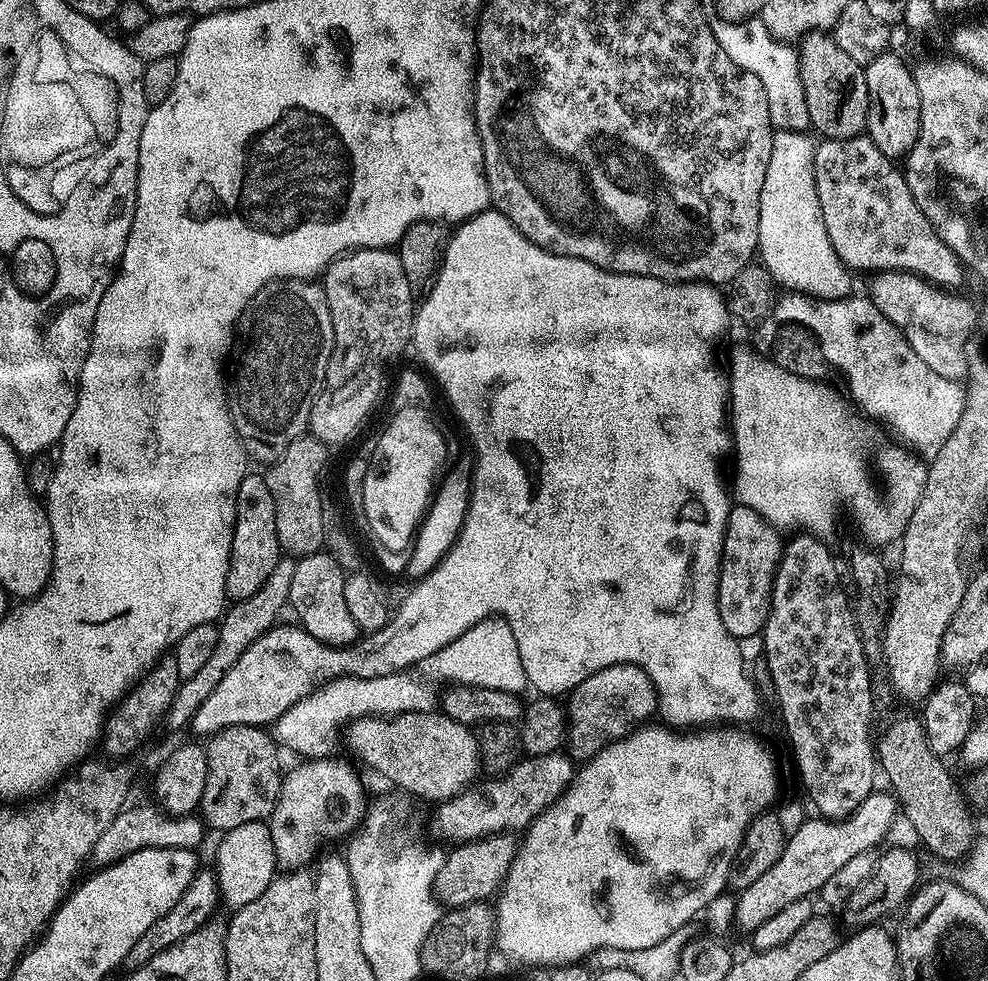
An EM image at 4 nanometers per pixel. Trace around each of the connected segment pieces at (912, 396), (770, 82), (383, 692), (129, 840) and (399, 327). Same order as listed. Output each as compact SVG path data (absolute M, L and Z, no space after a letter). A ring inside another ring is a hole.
M788 290L777 299L774 316L780 322L800 324L813 332L829 365L838 368L848 378L856 395L855 403L860 403L869 412L869 417L881 416L889 420L917 453L928 458L935 456L942 442L950 438L954 426L958 426L958 418L962 418L965 385L960 380L944 378L937 371L930 370L930 366L914 354L898 326L894 326L894 322L890 322L890 318L886 318L867 295L819 300Z
M719 18L711 21L714 38L718 38L718 46L730 54L730 59L742 70L750 70L758 82L762 82L762 90L766 90L766 102L770 102L770 118L777 129L788 129L804 132L809 127L806 110L806 94L802 90L800 77L800 54L791 43L776 40L766 30L760 19L746 22L726 22Z
M392 672L378 678L339 676L313 688L308 696L286 710L282 718L284 744L300 758L324 758L331 753L328 751L335 746L336 735L339 732L341 735L342 727L357 716L423 712L425 708L423 686L404 672Z
M151 803L140 804L137 808L133 806L125 807L123 812L119 812L102 830L102 838L94 842L94 850L90 857L91 863L96 863L97 869L109 868L122 858L134 854L138 850L150 850L151 848L191 848L199 849L199 844L204 840L206 825L199 815L191 816L170 816L167 812Z
M357 248L337 256L322 273L326 302L330 306L330 318L334 326L334 346L326 370L326 378L318 398L313 402L308 419L308 432L315 440L335 446L344 444L364 423L380 396L384 384L384 367L412 342L412 322L418 307L412 301L414 289L402 270L400 253L387 248Z

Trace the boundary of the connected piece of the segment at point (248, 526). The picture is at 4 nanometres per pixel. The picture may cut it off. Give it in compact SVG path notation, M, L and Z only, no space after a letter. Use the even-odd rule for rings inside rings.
M255 470L249 471L242 478L235 497L236 521L226 574L226 594L229 601L239 602L262 590L262 584L266 578L270 578L270 570L274 570L282 558L282 549L276 537L274 498L267 479L261 473L259 476Z

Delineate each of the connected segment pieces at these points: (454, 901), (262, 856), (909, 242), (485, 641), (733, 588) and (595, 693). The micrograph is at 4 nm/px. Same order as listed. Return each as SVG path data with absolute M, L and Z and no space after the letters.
M512 834L485 836L483 840L471 840L465 844L455 845L449 851L452 853L448 857L446 855L443 857L436 875L435 899L449 909L491 901L504 883L516 857L517 847L517 837Z
M263 820L246 822L242 826L234 826L219 837L220 845L216 848L216 868L214 875L218 896L221 901L235 910L254 902L266 886L270 886L278 875L278 865L274 854L274 842L270 838L270 830Z
M870 137L821 139L815 145L813 166L826 232L849 270L867 274L913 272L946 290L959 289L966 275L964 265L914 202L903 171Z
M489 618L470 626L466 634L454 638L450 646L442 646L432 655L430 667L448 682L457 682L459 684L471 684L473 688L489 688L490 690L506 690L517 694L523 693L523 688L529 687L526 674L522 670L522 658L518 654L518 642L514 642L514 634L510 630L508 623L499 618Z
M736 502L729 507L718 578L718 614L722 614L722 626L741 642L747 641L747 636L759 637L768 620L772 583L784 554L785 541L780 536L781 529L761 520L750 506Z
M633 664L606 666L598 670L598 674L590 674L590 678L579 684L567 700L566 736L570 744L572 740L570 756L576 762L591 760L608 743L627 735L643 722L651 721L658 712L654 682L650 682L646 670Z

